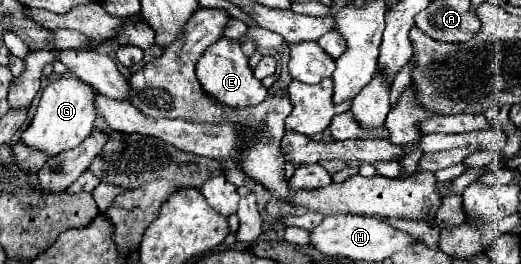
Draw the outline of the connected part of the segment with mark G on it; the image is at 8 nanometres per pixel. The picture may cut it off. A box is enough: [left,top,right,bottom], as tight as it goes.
[22,75,96,155]

